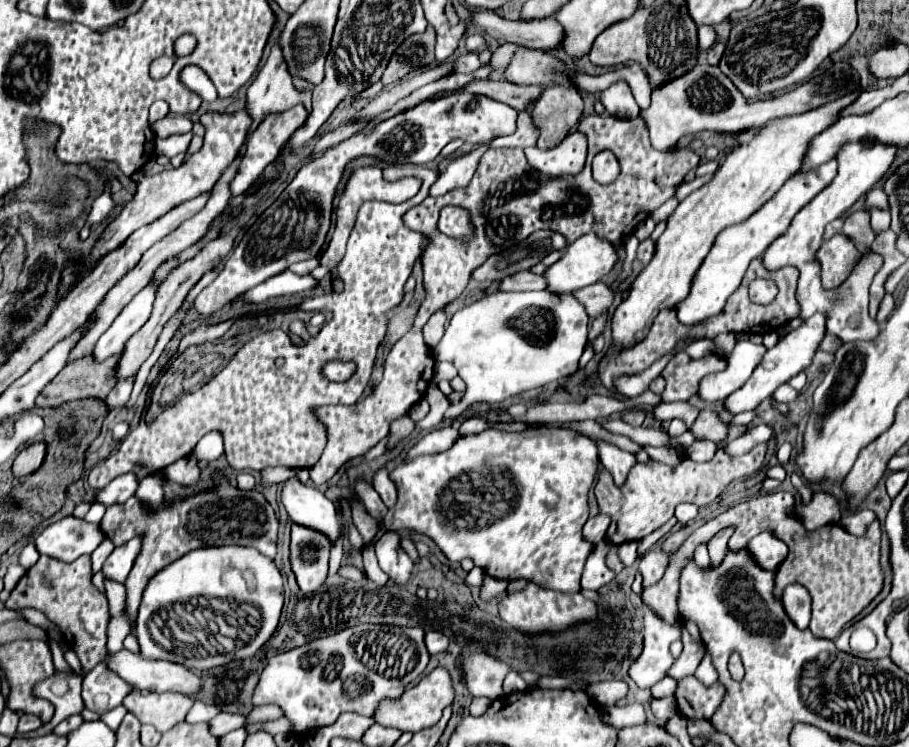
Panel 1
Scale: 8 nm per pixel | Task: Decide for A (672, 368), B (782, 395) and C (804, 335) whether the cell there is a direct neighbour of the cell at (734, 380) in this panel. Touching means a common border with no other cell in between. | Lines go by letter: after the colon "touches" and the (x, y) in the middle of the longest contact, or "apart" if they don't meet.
A: touches (712, 372)
B: apart
C: touches (748, 378)

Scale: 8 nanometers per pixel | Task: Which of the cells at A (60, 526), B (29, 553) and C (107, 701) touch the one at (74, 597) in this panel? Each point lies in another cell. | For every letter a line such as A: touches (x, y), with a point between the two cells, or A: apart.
A: touches (62, 560)
B: touches (35, 563)
C: touches (94, 666)

